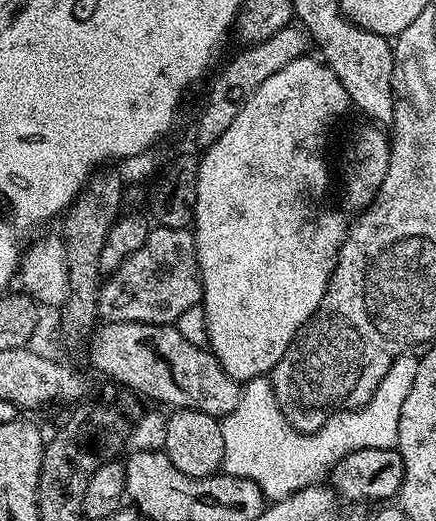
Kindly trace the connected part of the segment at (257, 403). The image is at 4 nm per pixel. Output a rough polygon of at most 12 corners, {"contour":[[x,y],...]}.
{"contour":[[419,356],[363,407],[297,431],[267,376],[221,416],[221,470],[277,501],[348,453],[397,448]]}

